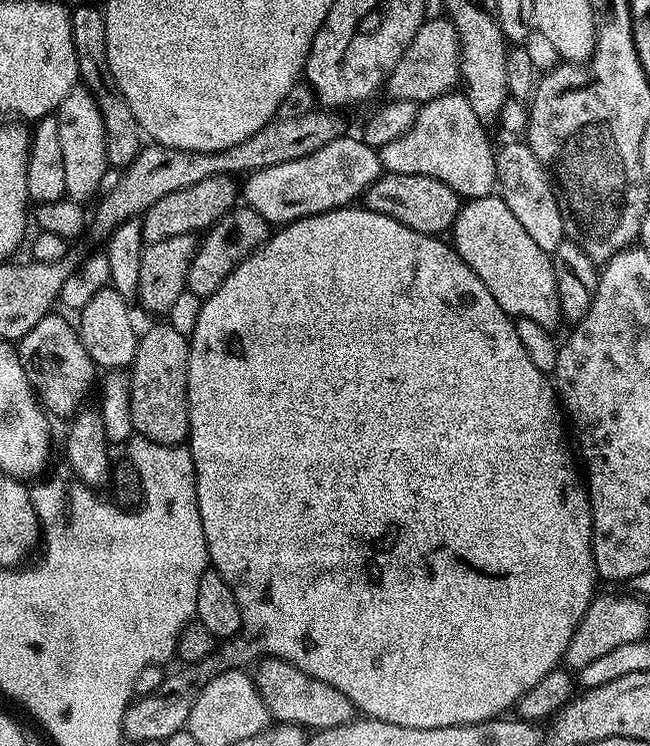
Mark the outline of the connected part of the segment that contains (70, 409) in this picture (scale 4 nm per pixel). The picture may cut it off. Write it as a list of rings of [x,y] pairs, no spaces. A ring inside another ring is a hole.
[[[49,314],[34,326],[20,341],[18,351],[22,370],[26,370],[26,378],[36,391],[45,413],[53,417],[65,416],[71,418],[80,411],[84,395],[93,388],[98,380],[98,369],[95,362],[86,354],[86,346],[82,346],[80,333],[72,328],[57,314]],[[97,375],[97,376],[96,376]],[[96,380],[96,381],[95,381]],[[53,412],[53,413],[52,413]]]

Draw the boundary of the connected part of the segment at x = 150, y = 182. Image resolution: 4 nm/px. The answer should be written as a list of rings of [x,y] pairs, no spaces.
[[[313,110],[310,114],[302,114],[302,118],[277,118],[262,126],[258,134],[250,134],[246,142],[238,142],[238,146],[230,146],[217,152],[178,150],[155,142],[145,143],[134,162],[130,162],[120,172],[118,186],[99,197],[95,205],[96,213],[93,216],[91,213],[90,216],[90,236],[92,232],[94,239],[107,241],[119,224],[129,218],[143,217],[144,212],[150,210],[154,202],[158,202],[158,198],[166,198],[166,194],[174,194],[174,190],[186,190],[198,182],[206,182],[206,178],[240,178],[245,174],[266,170],[270,166],[282,166],[282,162],[294,162],[294,158],[306,158],[306,154],[322,150],[322,146],[341,135],[340,120],[336,116],[339,115],[328,110]]]

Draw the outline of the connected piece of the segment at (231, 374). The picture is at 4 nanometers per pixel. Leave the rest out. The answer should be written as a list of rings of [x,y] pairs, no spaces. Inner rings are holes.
[[[349,206],[349,207],[347,207],[347,208],[336,208],[336,209],[335,209],[335,210],[334,210],[334,211],[332,211],[332,212],[323,212],[323,213],[322,213],[322,214],[318,214],[318,215],[317,215],[317,216],[307,216],[307,217],[306,217],[306,218],[302,218],[302,219],[301,219],[301,220],[296,220],[296,221],[295,221],[295,222],[293,222],[293,223],[292,223],[292,224],[286,224],[286,225],[283,225],[283,227],[281,227],[281,228],[280,228],[280,229],[279,229],[279,230],[276,230],[276,231],[273,231],[273,232],[272,232],[272,233],[271,233],[271,235],[269,235],[269,237],[268,237],[268,241],[266,241],[266,243],[264,243],[264,244],[263,244],[263,246],[261,246],[261,248],[258,248],[258,249],[256,249],[256,251],[255,251],[255,252],[253,252],[253,253],[252,253],[252,255],[251,255],[251,256],[247,256],[247,257],[246,257],[246,259],[244,259],[244,260],[242,260],[242,261],[241,261],[241,262],[240,262],[240,264],[239,264],[239,266],[238,266],[238,267],[237,267],[237,268],[235,268],[235,269],[234,269],[234,271],[233,271],[233,272],[231,272],[231,273],[230,273],[230,275],[228,275],[228,276],[227,276],[227,278],[226,278],[226,279],[224,279],[224,281],[223,281],[223,282],[222,282],[222,286],[218,286],[218,290],[217,290],[217,291],[216,291],[216,292],[215,292],[215,293],[214,293],[214,294],[210,294],[210,295],[209,295],[209,296],[207,296],[207,298],[206,298],[206,299],[205,299],[205,300],[204,300],[204,301],[203,301],[203,303],[201,303],[201,306],[200,306],[200,313],[199,313],[199,314],[198,314],[198,322],[197,322],[197,323],[196,323],[196,324],[193,324],[193,325],[191,325],[191,328],[190,328],[190,339],[189,339],[189,342],[188,342],[188,439],[187,439],[187,441],[186,441],[186,446],[187,446],[187,448],[188,448],[188,449],[190,449],[190,450],[191,450],[191,452],[192,452],[192,461],[193,461],[193,462],[194,462],[194,470],[195,470],[195,471],[196,471],[196,493],[197,493],[197,494],[198,494],[198,510],[199,510],[199,511],[200,511],[200,513],[201,513],[201,514],[202,514],[202,530],[203,530],[203,531],[204,531],[204,537],[205,537],[205,538],[206,538],[206,546],[207,546],[207,547],[208,547],[208,559],[209,559],[209,561],[210,561],[210,564],[211,564],[211,567],[212,567],[212,568],[213,568],[213,569],[214,569],[214,570],[215,570],[215,571],[216,571],[216,572],[217,572],[217,574],[218,574],[218,575],[220,575],[220,576],[221,576],[221,578],[222,578],[222,579],[223,579],[223,580],[224,580],[224,581],[225,581],[225,582],[226,582],[226,586],[230,586],[230,590],[234,590],[234,598],[238,598],[238,610],[239,610],[239,611],[240,611],[240,613],[241,613],[241,614],[242,614],[242,622],[243,622],[243,623],[244,623],[244,627],[243,627],[243,631],[244,631],[244,632],[245,632],[245,633],[247,633],[247,632],[249,632],[249,634],[250,634],[250,635],[252,635],[252,636],[253,636],[253,638],[254,638],[254,639],[256,639],[256,640],[257,640],[257,642],[258,642],[258,643],[260,643],[260,644],[261,644],[261,646],[262,646],[262,647],[264,647],[264,648],[265,648],[265,650],[266,650],[266,651],[268,651],[268,652],[265,652],[265,653],[267,653],[267,655],[268,655],[268,656],[269,656],[269,657],[272,657],[272,658],[275,658],[275,659],[277,659],[277,660],[285,660],[285,661],[286,661],[286,662],[290,662],[290,663],[291,663],[291,664],[293,664],[293,665],[294,665],[294,666],[298,666],[298,670],[302,670],[302,671],[303,671],[303,672],[305,672],[305,673],[306,673],[306,675],[308,675],[308,676],[309,676],[309,677],[310,677],[310,678],[318,678],[318,682],[326,682],[326,683],[327,683],[327,684],[329,684],[329,685],[330,685],[330,686],[334,686],[334,690],[342,690],[342,694],[346,694],[346,698],[350,698],[350,702],[351,702],[351,703],[352,703],[352,704],[353,704],[353,705],[354,705],[354,707],[355,707],[355,708],[357,708],[357,710],[359,710],[359,711],[360,711],[360,712],[361,712],[361,713],[363,713],[363,715],[364,715],[364,716],[365,716],[365,717],[368,717],[368,718],[371,718],[371,719],[374,719],[374,720],[381,720],[381,721],[382,721],[382,722],[390,722],[390,723],[391,723],[391,724],[393,724],[393,725],[394,725],[394,726],[410,726],[410,727],[411,727],[411,728],[445,728],[445,727],[446,727],[446,726],[458,726],[458,725],[459,725],[459,724],[480,724],[480,723],[481,723],[481,722],[483,722],[483,721],[484,721],[484,720],[494,720],[494,719],[497,719],[497,718],[500,718],[500,717],[503,717],[503,716],[504,716],[504,715],[505,715],[505,713],[507,713],[507,712],[504,712],[504,711],[506,711],[506,710],[507,710],[507,708],[508,708],[508,711],[509,711],[509,709],[511,709],[511,708],[512,708],[512,707],[513,707],[513,706],[515,706],[515,705],[516,705],[516,703],[517,703],[517,702],[518,702],[518,698],[522,698],[522,694],[526,694],[526,690],[530,690],[530,686],[534,686],[534,685],[535,685],[535,684],[536,684],[536,683],[537,683],[537,682],[538,682],[538,681],[540,681],[540,680],[541,680],[541,679],[542,679],[542,678],[546,678],[546,674],[550,674],[550,673],[551,673],[551,672],[552,672],[552,671],[553,671],[553,670],[554,670],[554,669],[556,669],[556,667],[557,667],[557,666],[558,666],[558,665],[559,665],[559,664],[560,664],[560,663],[561,663],[561,661],[563,661],[563,658],[564,658],[564,651],[565,651],[565,650],[566,650],[566,646],[570,646],[570,638],[574,638],[574,630],[575,630],[575,629],[576,629],[576,627],[577,627],[577,626],[578,626],[578,622],[579,622],[579,621],[580,621],[580,620],[581,620],[581,619],[582,619],[582,618],[583,618],[583,617],[584,617],[584,615],[585,615],[585,614],[586,614],[586,610],[587,610],[587,609],[588,609],[588,607],[590,607],[590,605],[592,605],[592,602],[593,602],[593,599],[594,599],[594,593],[595,593],[595,592],[596,592],[596,591],[597,591],[597,589],[596,589],[596,590],[595,590],[595,588],[596,588],[596,584],[597,584],[597,585],[598,585],[598,577],[597,577],[597,574],[596,574],[596,563],[595,563],[595,562],[594,562],[594,554],[593,554],[593,553],[592,553],[592,507],[591,507],[591,506],[590,506],[590,502],[589,502],[589,501],[588,501],[588,490],[587,490],[587,487],[586,487],[586,484],[585,484],[585,481],[584,481],[584,480],[583,480],[583,479],[582,479],[582,472],[581,472],[581,469],[580,469],[580,472],[579,472],[579,470],[578,470],[578,469],[576,469],[576,464],[575,464],[575,462],[574,462],[574,461],[572,461],[572,452],[571,452],[571,450],[570,450],[570,449],[568,449],[568,440],[567,440],[567,438],[566,438],[566,437],[564,437],[564,428],[565,428],[565,432],[566,432],[566,416],[565,416],[565,413],[564,413],[564,412],[563,412],[563,411],[562,411],[562,405],[561,405],[561,403],[560,403],[560,401],[559,401],[559,399],[558,399],[558,396],[557,396],[557,393],[556,393],[556,392],[555,392],[555,391],[554,391],[554,384],[553,384],[553,381],[552,381],[552,380],[551,380],[551,379],[549,379],[549,377],[548,377],[548,376],[547,376],[547,375],[545,375],[545,373],[543,373],[543,372],[540,372],[540,371],[539,371],[539,370],[538,370],[538,366],[534,366],[534,362],[530,362],[530,358],[529,358],[529,356],[528,356],[528,355],[526,355],[526,349],[525,349],[525,348],[524,348],[524,347],[523,347],[523,346],[522,346],[522,342],[521,342],[521,340],[519,340],[519,338],[518,338],[518,330],[517,330],[517,329],[516,329],[516,320],[515,320],[515,319],[513,319],[513,317],[511,317],[511,316],[509,316],[509,315],[508,315],[508,313],[506,313],[506,312],[504,312],[504,311],[503,311],[503,310],[502,310],[502,306],[498,306],[498,302],[494,302],[494,294],[490,294],[490,290],[486,290],[486,286],[485,286],[485,285],[484,285],[484,283],[483,283],[483,282],[481,282],[481,281],[480,281],[480,279],[479,279],[479,278],[478,278],[478,274],[474,274],[474,270],[470,270],[470,266],[466,266],[466,262],[465,262],[465,261],[464,261],[464,260],[463,260],[463,259],[462,259],[462,257],[460,257],[460,255],[459,255],[459,254],[457,254],[457,253],[456,253],[456,249],[455,249],[455,247],[453,247],[453,245],[452,245],[452,244],[451,244],[451,243],[448,243],[448,242],[445,242],[445,244],[443,244],[443,242],[442,242],[442,241],[443,241],[443,239],[440,239],[440,238],[437,238],[437,237],[434,237],[434,236],[427,236],[427,235],[426,235],[426,234],[422,234],[422,233],[421,233],[421,232],[419,232],[419,231],[418,231],[418,230],[410,230],[410,229],[409,229],[409,228],[407,228],[407,226],[406,226],[406,225],[404,225],[404,224],[403,224],[403,223],[402,223],[402,222],[398,222],[398,221],[397,221],[397,220],[395,220],[395,219],[394,219],[394,218],[390,218],[390,217],[389,217],[389,216],[387,216],[387,215],[386,215],[386,214],[378,214],[378,213],[377,213],[377,212],[372,212],[372,211],[370,211],[370,210],[369,210],[369,208],[366,208],[366,207],[363,207],[363,206]]]

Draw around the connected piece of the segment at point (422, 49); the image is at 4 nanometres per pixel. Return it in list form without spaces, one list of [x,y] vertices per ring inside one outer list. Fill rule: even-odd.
[[[448,18],[425,19],[398,66],[388,77],[386,92],[393,100],[409,100],[416,105],[428,104],[434,98],[453,91],[461,83],[460,62],[459,34],[452,21]]]

